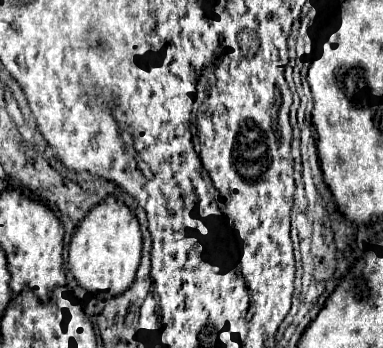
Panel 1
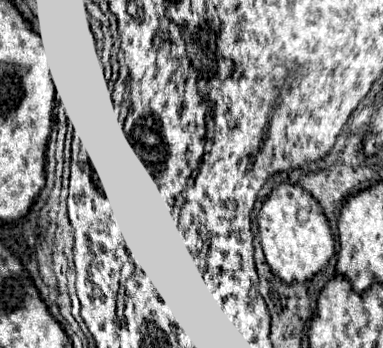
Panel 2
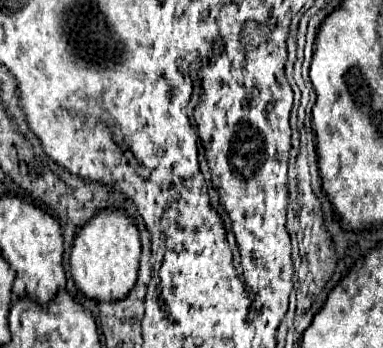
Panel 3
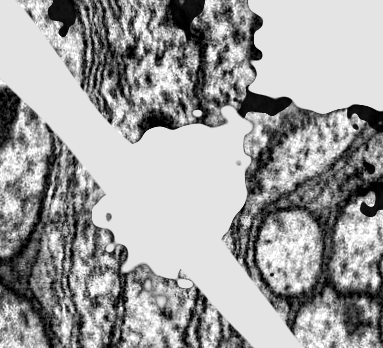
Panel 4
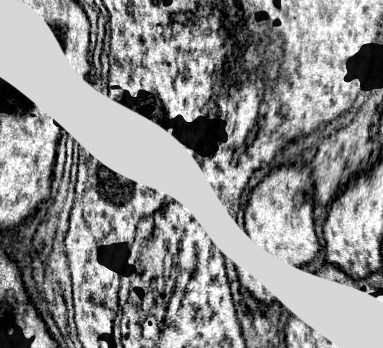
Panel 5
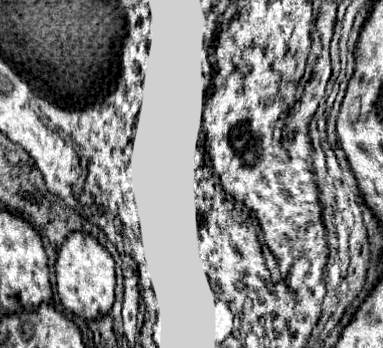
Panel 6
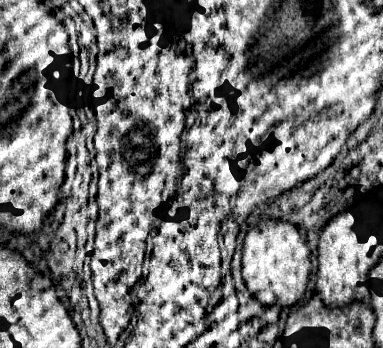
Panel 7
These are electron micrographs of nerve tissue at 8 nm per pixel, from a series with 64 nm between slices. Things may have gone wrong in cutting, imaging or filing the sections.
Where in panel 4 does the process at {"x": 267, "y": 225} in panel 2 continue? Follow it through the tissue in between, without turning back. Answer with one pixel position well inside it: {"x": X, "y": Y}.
{"x": 290, "y": 251}

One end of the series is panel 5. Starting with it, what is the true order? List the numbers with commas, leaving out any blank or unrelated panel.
5, 2, 1, 3, 7, 4, 6

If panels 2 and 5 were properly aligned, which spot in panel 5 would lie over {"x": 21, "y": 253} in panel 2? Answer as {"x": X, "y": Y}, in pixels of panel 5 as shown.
{"x": 19, "y": 267}

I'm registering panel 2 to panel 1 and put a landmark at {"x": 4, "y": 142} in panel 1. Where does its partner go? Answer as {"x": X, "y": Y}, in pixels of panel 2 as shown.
{"x": 381, "y": 141}

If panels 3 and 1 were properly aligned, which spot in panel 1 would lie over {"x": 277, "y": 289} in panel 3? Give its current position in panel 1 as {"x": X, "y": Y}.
{"x": 277, "y": 289}

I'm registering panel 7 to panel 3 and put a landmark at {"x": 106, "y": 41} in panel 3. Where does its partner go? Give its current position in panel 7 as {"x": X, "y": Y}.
{"x": 276, "y": 41}

